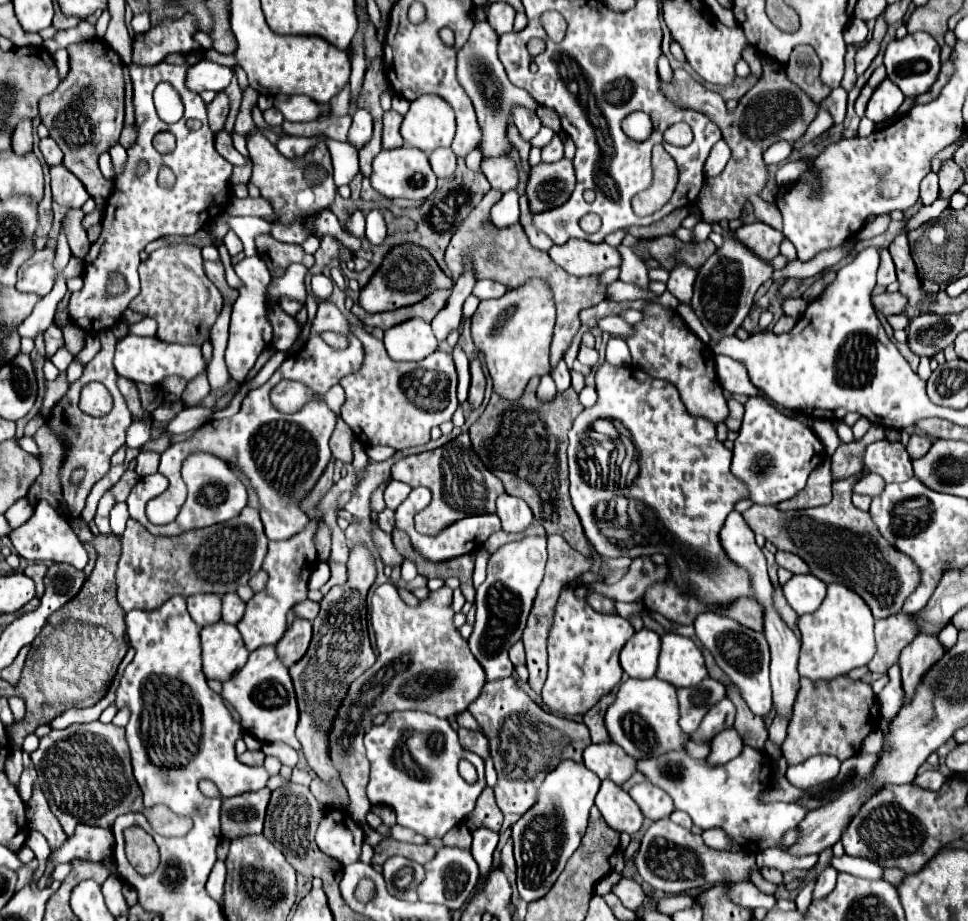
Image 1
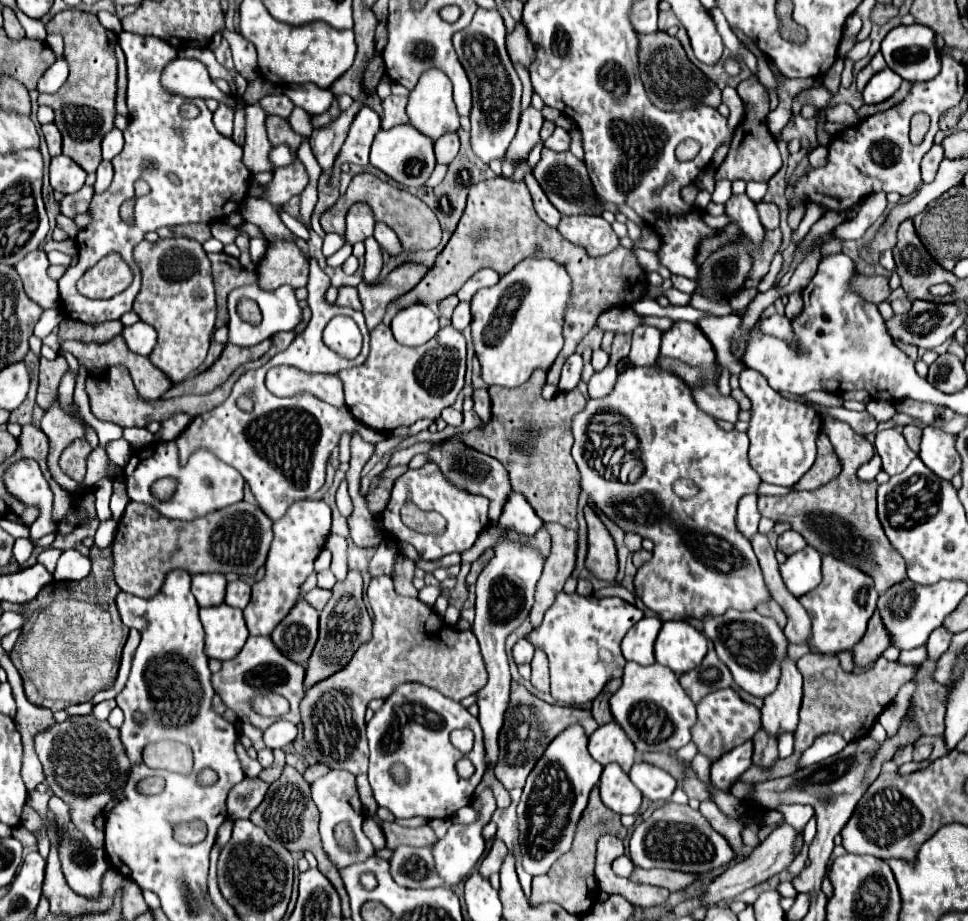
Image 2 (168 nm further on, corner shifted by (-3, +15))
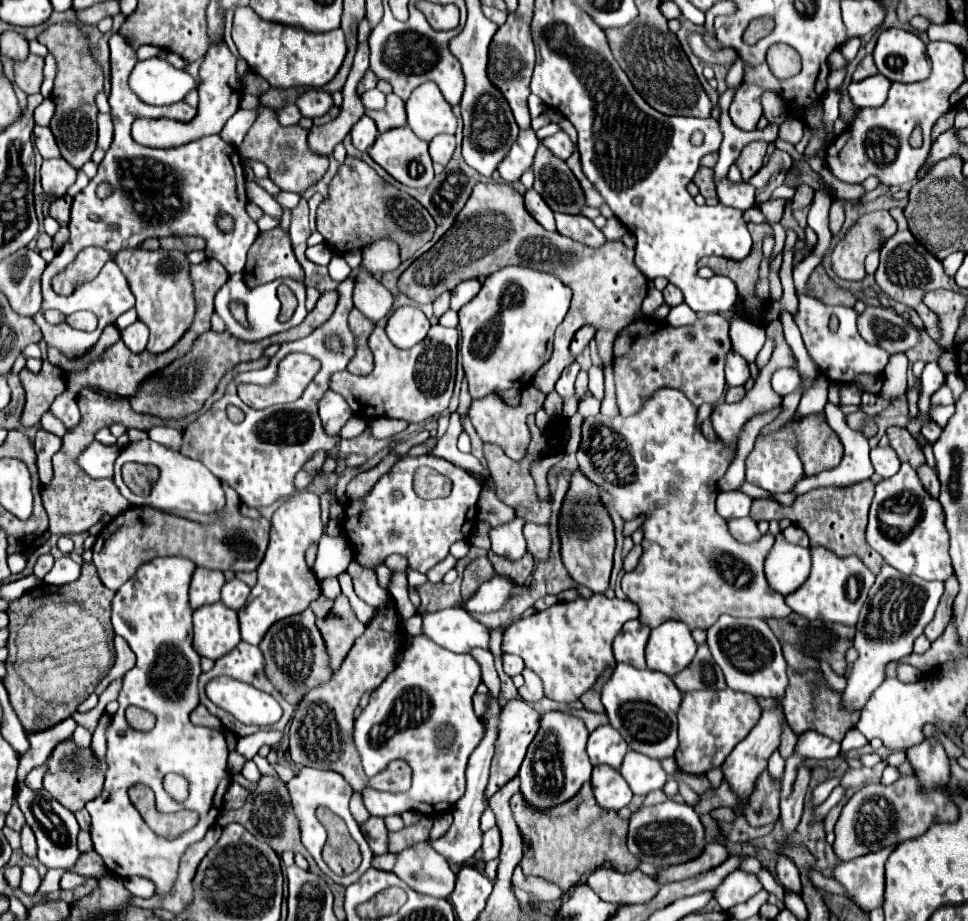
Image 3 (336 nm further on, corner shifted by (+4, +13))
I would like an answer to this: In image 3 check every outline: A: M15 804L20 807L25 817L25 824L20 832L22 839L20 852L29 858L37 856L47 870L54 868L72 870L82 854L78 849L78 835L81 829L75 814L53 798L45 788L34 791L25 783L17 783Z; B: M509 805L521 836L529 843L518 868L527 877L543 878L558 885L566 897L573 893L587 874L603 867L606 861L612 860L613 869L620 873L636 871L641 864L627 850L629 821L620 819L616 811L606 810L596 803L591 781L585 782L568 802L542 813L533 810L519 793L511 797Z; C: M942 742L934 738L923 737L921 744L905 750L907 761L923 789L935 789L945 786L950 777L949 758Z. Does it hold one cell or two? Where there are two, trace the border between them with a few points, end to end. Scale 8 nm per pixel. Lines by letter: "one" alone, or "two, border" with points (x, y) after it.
A: two, border (25, 823), (31, 828), (34, 835), (37, 855)
B: one
C: one

